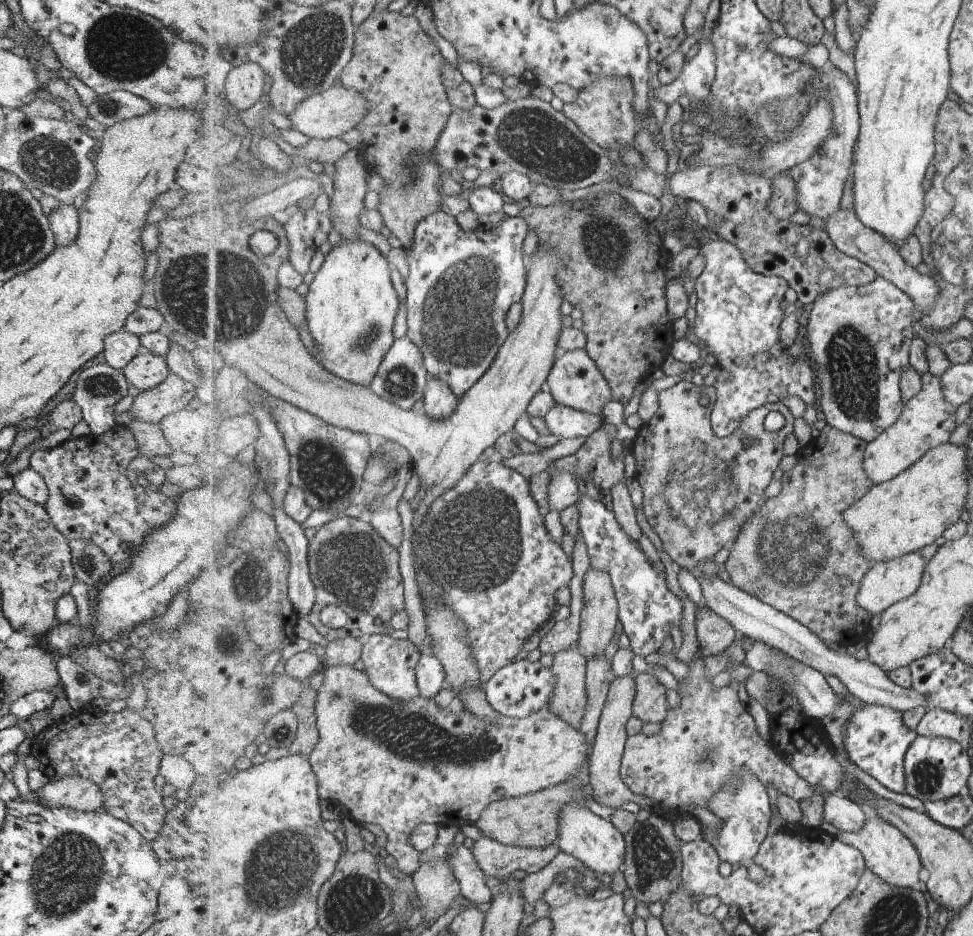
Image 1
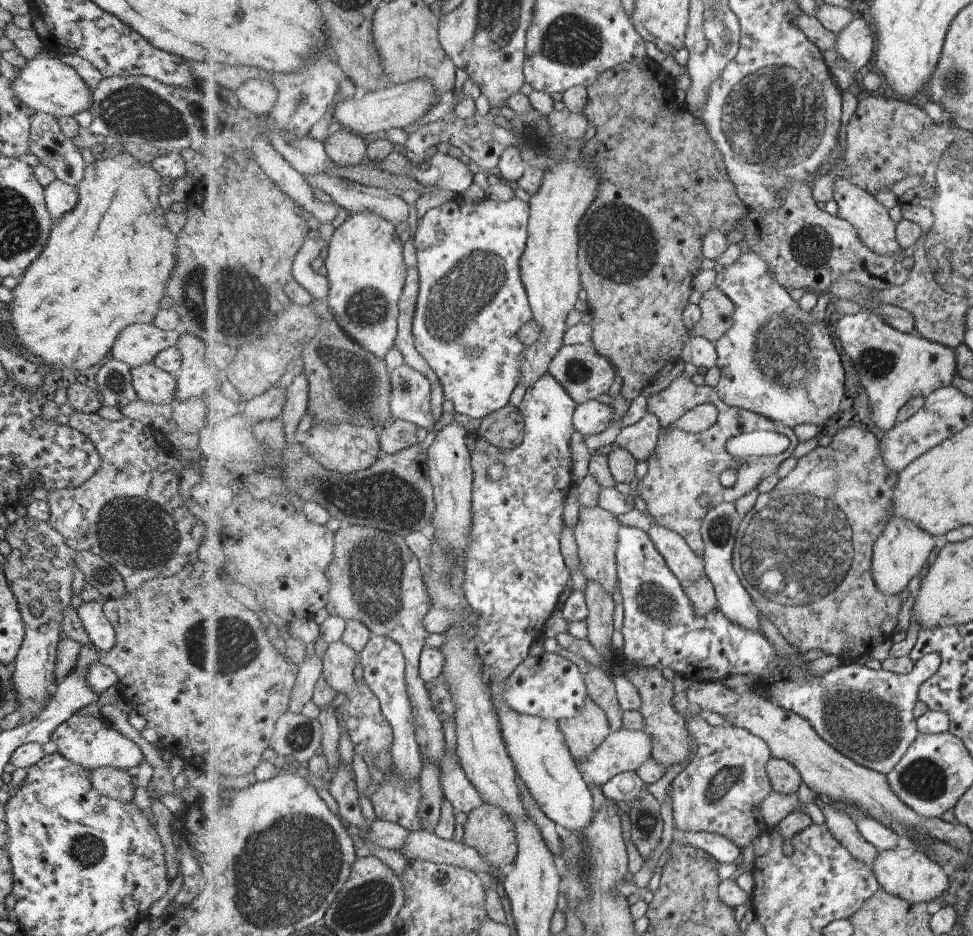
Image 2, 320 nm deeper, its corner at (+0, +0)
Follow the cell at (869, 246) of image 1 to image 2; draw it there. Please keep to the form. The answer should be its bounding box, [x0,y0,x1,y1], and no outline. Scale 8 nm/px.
[832,173,901,255]

